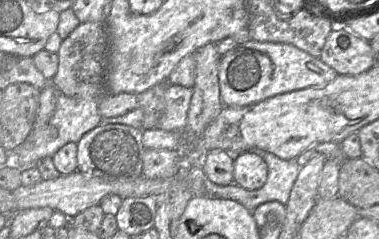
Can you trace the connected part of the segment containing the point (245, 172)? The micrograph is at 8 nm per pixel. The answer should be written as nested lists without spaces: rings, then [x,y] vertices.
[[[246,151],[234,154],[234,184],[246,190],[258,190],[268,177],[268,166],[259,152]]]

